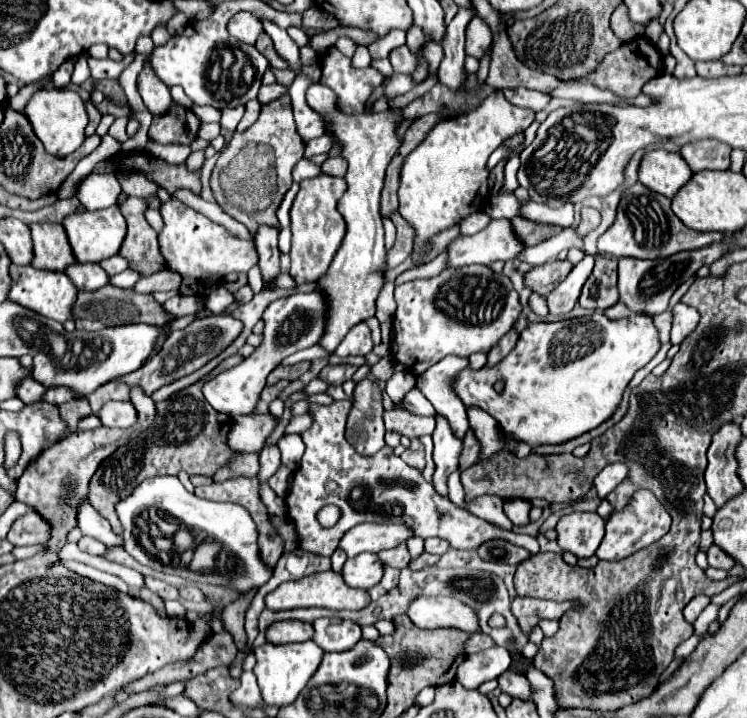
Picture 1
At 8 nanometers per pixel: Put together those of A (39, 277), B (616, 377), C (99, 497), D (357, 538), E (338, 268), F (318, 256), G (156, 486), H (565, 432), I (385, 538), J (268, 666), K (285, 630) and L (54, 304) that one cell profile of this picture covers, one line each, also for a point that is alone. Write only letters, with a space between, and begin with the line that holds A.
A L
B H
C
D I
E
F
G
J
K

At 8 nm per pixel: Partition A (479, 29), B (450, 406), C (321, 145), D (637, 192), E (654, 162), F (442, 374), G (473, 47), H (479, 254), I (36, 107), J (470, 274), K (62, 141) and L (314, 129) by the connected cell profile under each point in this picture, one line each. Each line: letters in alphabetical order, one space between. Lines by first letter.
A G
B F
C
D
E
H
I K
J
L

